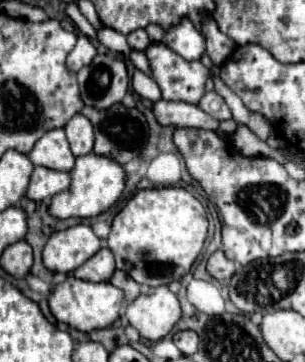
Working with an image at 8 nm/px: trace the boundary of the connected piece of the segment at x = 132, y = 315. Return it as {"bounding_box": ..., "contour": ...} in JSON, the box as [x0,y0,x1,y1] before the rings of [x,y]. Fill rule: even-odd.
{"bounding_box":[125,286,181,340],"contour":[[[159,286],[139,294],[139,298],[127,306],[125,316],[143,338],[161,340],[179,322],[181,306],[169,286]]]}

